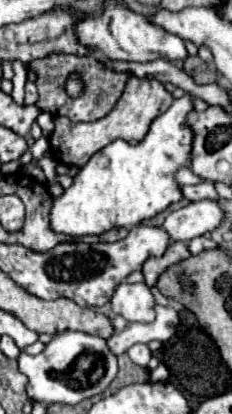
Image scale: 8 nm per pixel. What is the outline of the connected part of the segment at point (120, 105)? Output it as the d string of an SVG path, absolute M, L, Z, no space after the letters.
M130 74L124 94L120 96L120 100L116 102L112 112L106 114L104 118L100 118L96 122L88 122L88 124L84 124L84 122L76 124L76 122L70 122L66 116L56 116L56 128L50 136L50 152L58 162L84 166L88 162L88 158L92 158L92 154L96 154L98 150L102 150L116 138L120 138L128 144L138 144L146 136L150 122L158 114L168 110L168 106L172 102L174 102L174 96L164 88L164 84L160 84L158 80L142 80L142 78L136 78L134 74Z

